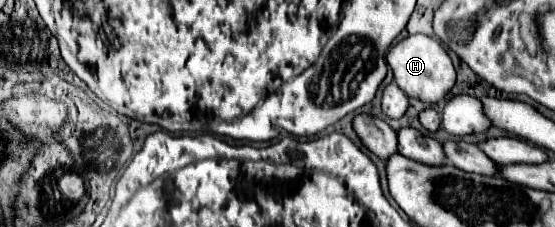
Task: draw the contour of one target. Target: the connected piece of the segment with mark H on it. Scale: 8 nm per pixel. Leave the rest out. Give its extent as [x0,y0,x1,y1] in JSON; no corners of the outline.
[387,35,455,103]

